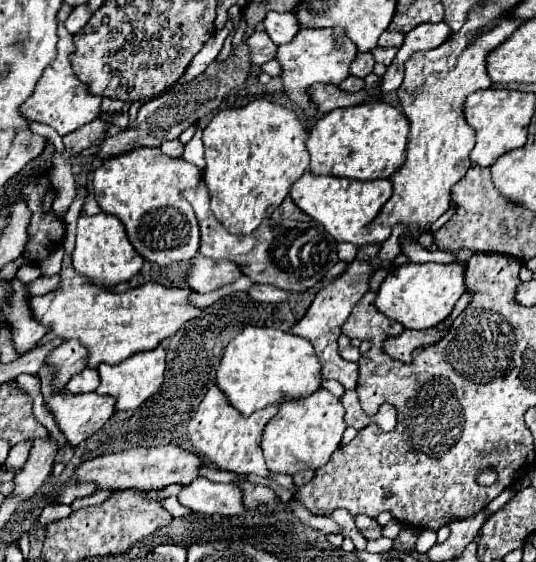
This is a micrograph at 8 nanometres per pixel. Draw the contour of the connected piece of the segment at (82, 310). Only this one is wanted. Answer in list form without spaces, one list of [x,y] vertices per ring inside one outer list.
[[[64,254],[58,288],[44,296],[30,298],[32,316],[50,328],[36,346],[44,346],[44,342],[50,342],[52,338],[62,338],[64,342],[78,340],[88,352],[86,368],[96,368],[100,362],[120,364],[138,352],[154,350],[186,320],[192,320],[202,312],[200,308],[188,306],[188,294],[190,290],[186,288],[166,288],[156,282],[146,282],[122,294],[100,290],[90,282],[84,282],[84,278],[76,274],[70,256]]]

